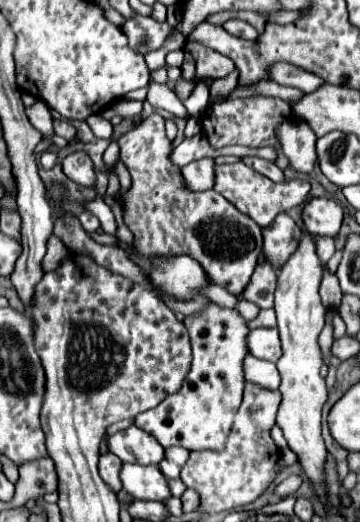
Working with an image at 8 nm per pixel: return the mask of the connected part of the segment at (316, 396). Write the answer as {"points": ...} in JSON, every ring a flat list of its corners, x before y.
{"points":[[304,230,298,242,298,248,290,254,286,264,280,270,276,292,274,292,274,310,278,318,278,330,282,340,282,358,276,364,282,376,280,392,282,404,278,408,276,424,282,428,288,446,298,454,304,472,310,476,312,486,320,496,326,492,324,472,326,472,326,444,320,434,320,412,328,398,324,378,320,376,322,368,322,348,318,336,324,328,326,308,320,302,320,282,322,282,322,262,316,254,314,238]]}

